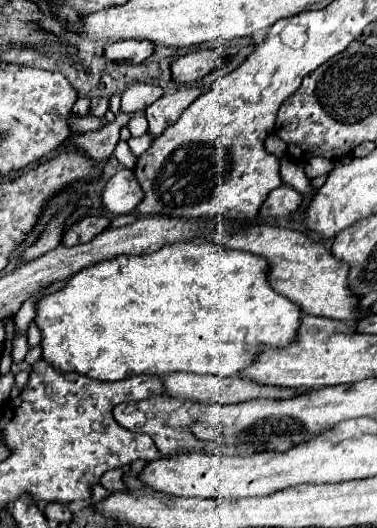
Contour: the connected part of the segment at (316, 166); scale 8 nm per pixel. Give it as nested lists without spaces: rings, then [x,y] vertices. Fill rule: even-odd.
[[[313,157],[313,159],[305,165],[305,175],[307,175],[309,179],[313,179],[313,177],[319,177],[319,175],[331,173],[331,169],[333,169],[333,163],[331,163],[331,161],[321,159],[321,157]]]

